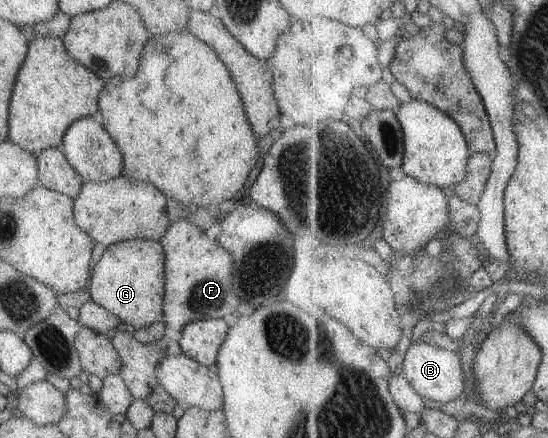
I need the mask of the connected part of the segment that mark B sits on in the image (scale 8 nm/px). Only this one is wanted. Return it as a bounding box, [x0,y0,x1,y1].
[402,341,467,402]

